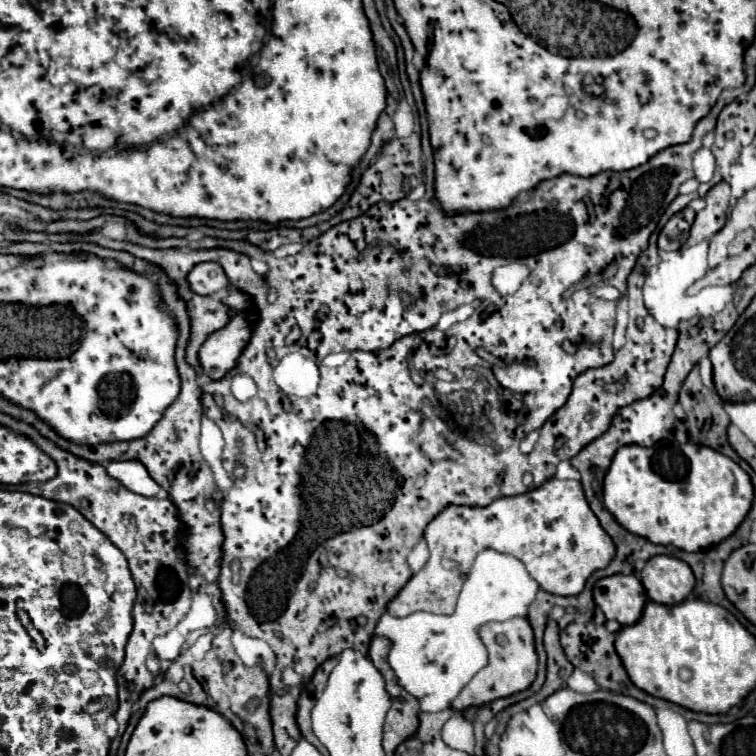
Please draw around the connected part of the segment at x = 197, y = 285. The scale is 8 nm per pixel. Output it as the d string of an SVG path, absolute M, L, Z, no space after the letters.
M202 262L194 266L186 276L190 290L196 294L207 296L220 292L228 287L228 278L220 264Z

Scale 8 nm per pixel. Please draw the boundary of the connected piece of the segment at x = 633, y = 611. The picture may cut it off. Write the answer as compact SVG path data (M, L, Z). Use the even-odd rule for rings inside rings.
M614 574L598 580L594 602L602 608L606 618L614 618L622 626L630 626L642 616L642 610L648 604L648 594L634 574Z

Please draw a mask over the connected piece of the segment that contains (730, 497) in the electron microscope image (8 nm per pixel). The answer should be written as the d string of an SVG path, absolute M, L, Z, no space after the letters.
M658 442L652 448L636 444L622 446L604 478L604 506L626 530L648 538L654 544L672 544L686 552L704 550L728 538L746 518L752 498L754 488L750 476L732 458L716 450L708 450L708 446L696 446L694 442Z

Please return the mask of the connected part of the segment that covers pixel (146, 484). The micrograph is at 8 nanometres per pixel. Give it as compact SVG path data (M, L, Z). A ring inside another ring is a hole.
M138 460L130 462L106 462L106 472L116 478L122 486L128 490L142 494L142 496L154 496L160 492L160 486L148 476L146 468Z

